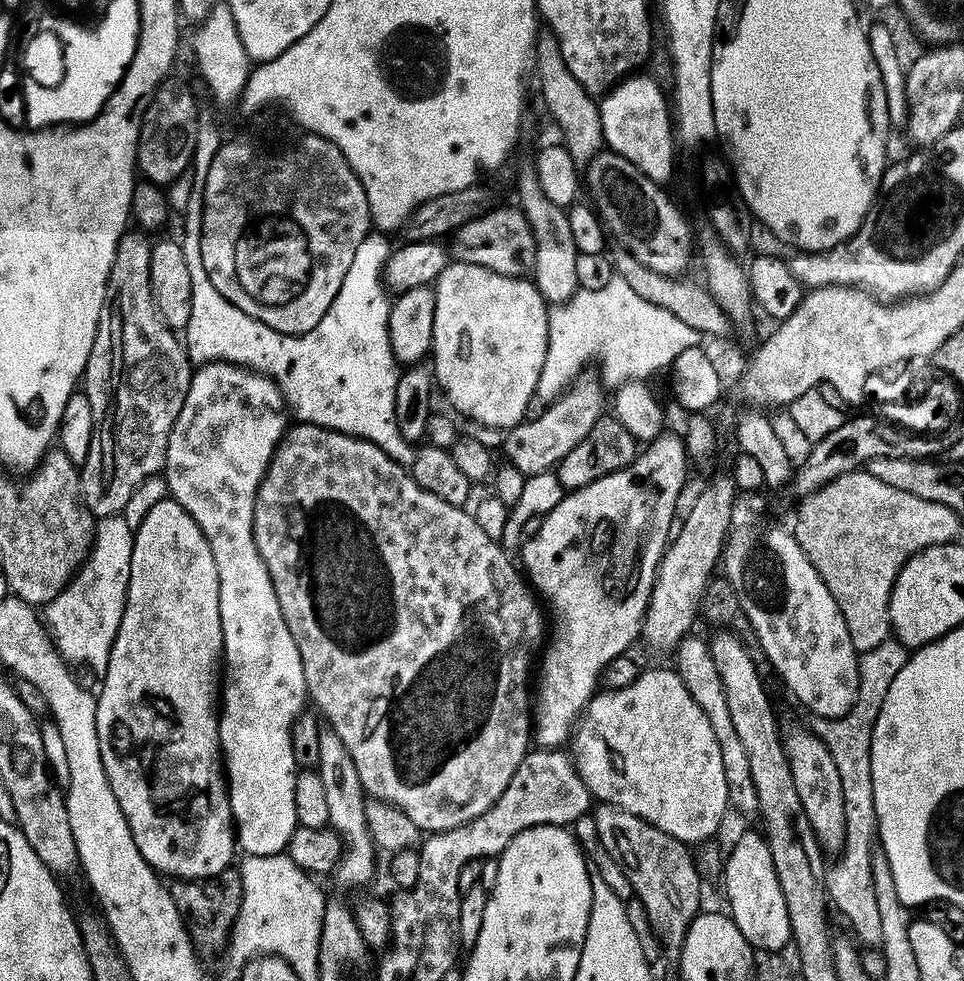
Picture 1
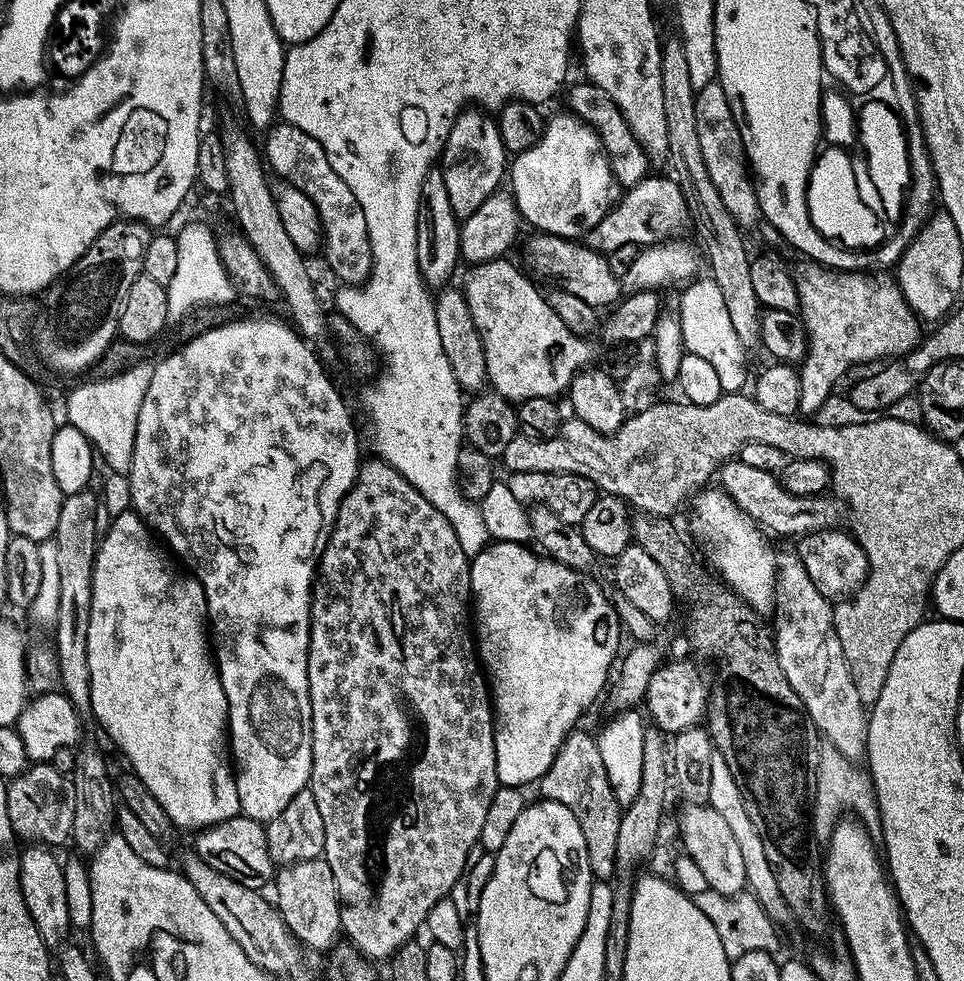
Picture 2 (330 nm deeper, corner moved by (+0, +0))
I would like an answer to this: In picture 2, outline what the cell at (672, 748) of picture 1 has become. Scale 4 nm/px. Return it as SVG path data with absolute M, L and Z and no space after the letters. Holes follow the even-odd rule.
M685 803L680 812L680 840L684 843L683 851L702 869L708 886L718 894L733 896L745 891L747 885L745 863L733 832L726 826L718 811L706 804Z

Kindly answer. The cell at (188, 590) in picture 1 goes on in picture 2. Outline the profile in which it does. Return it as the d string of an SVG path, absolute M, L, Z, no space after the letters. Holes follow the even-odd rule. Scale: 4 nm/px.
M131 510L111 517L107 531L99 537L96 545L96 561L92 575L92 605L90 606L90 634L86 638L88 665L90 666L90 690L92 691L91 715L96 716L104 732L120 747L120 752L132 763L138 779L144 788L156 799L156 804L180 828L199 830L209 828L218 822L226 822L230 818L241 815L238 802L238 786L234 775L234 764L230 759L230 744L226 739L228 727L228 703L222 690L220 672L216 668L213 649L210 647L210 632L206 627L208 603L204 587L191 574L179 572L164 557L165 549L158 543L151 528L144 523L138 513Z

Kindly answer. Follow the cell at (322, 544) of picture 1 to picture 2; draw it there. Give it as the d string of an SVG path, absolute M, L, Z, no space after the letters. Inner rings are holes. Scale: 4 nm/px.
M379 458L365 459L361 463L356 482L352 489L344 495L340 502L340 509L336 515L336 525L332 527L332 536L328 539L328 545L324 547L324 553L320 555L316 582L312 585L312 629L310 630L310 642L308 643L308 693L310 694L310 706L312 707L312 778L310 787L314 799L318 802L318 810L322 813L322 826L326 830L326 842L322 858L334 870L334 882L338 886L340 895L340 927L347 943L352 944L364 956L373 962L387 961L404 944L415 937L415 932L425 927L430 910L442 899L449 895L448 892L456 883L461 883L466 869L473 855L472 847L476 848L480 843L482 826L485 825L486 814L489 813L490 802L494 799L496 789L501 785L498 782L498 770L496 769L496 751L494 750L494 704L490 699L490 684L486 679L485 669L478 659L478 644L474 639L474 628L470 623L470 601L472 600L472 583L470 582L470 570L472 569L470 557L462 550L458 543L458 534L454 534L454 526L446 522L442 510L434 510L398 470L394 470L387 462Z

